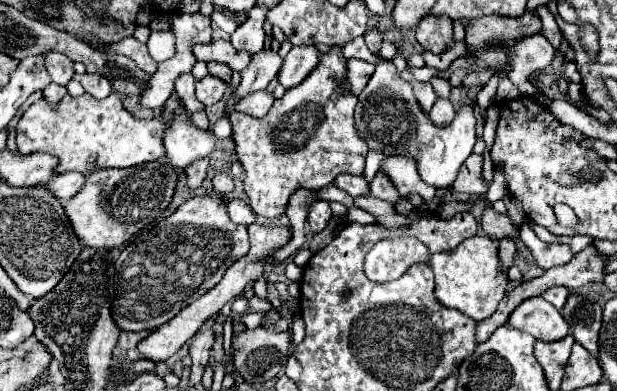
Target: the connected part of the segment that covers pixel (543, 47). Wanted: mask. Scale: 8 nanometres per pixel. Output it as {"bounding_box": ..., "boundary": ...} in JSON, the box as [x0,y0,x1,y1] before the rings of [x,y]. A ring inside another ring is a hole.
{"bounding_box":[509,33,555,95],"boundary":[[[537,33],[527,39],[521,39],[509,51],[513,53],[509,79],[519,89],[521,95],[529,95],[529,89],[525,89],[529,77],[537,71],[543,71],[547,65],[551,65],[555,57],[555,47],[541,33]]]}

